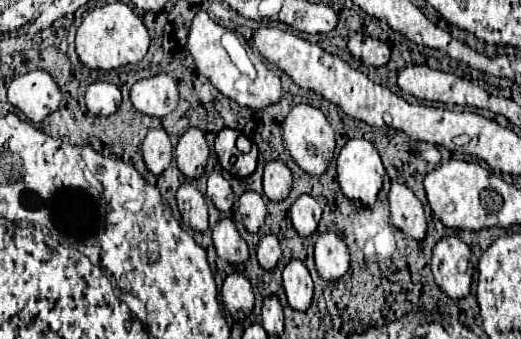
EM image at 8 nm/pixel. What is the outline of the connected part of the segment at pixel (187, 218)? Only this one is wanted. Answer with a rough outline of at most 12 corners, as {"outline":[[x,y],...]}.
{"outline":[[191,182],[177,192],[183,222],[209,228],[205,198]]}

